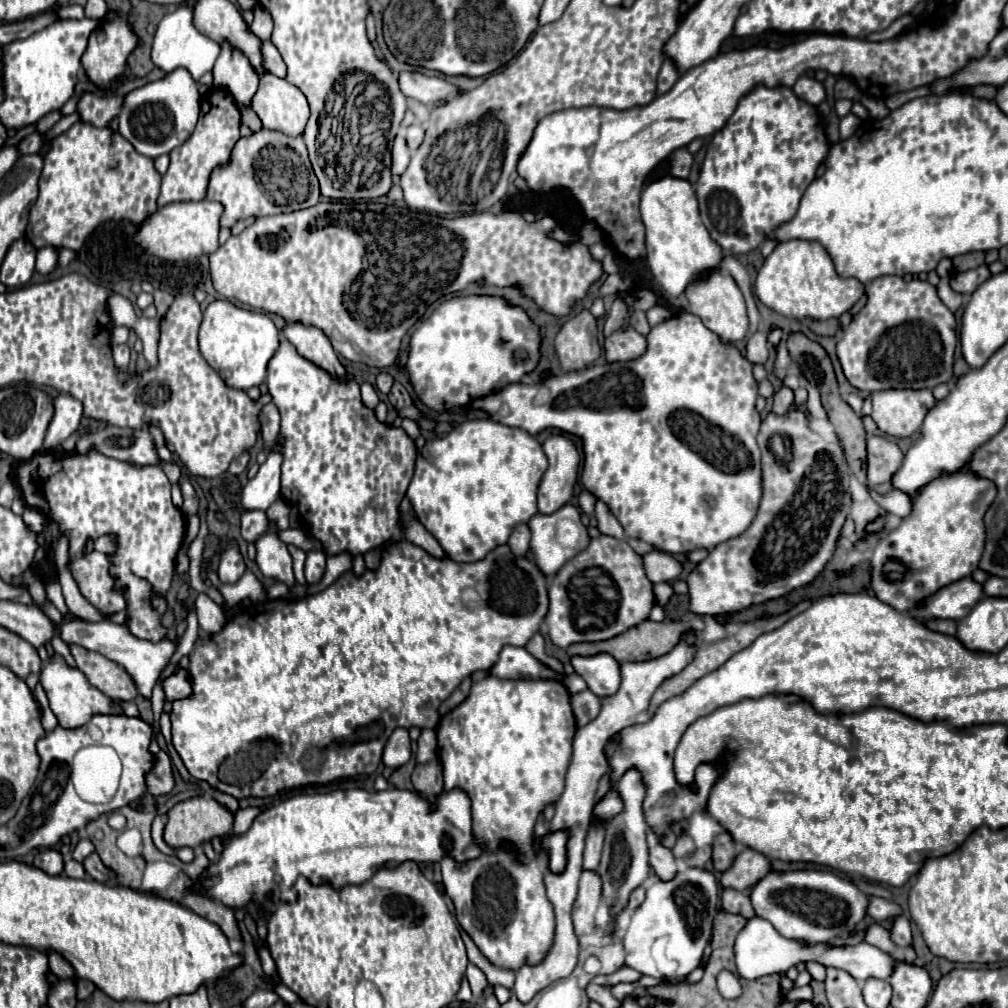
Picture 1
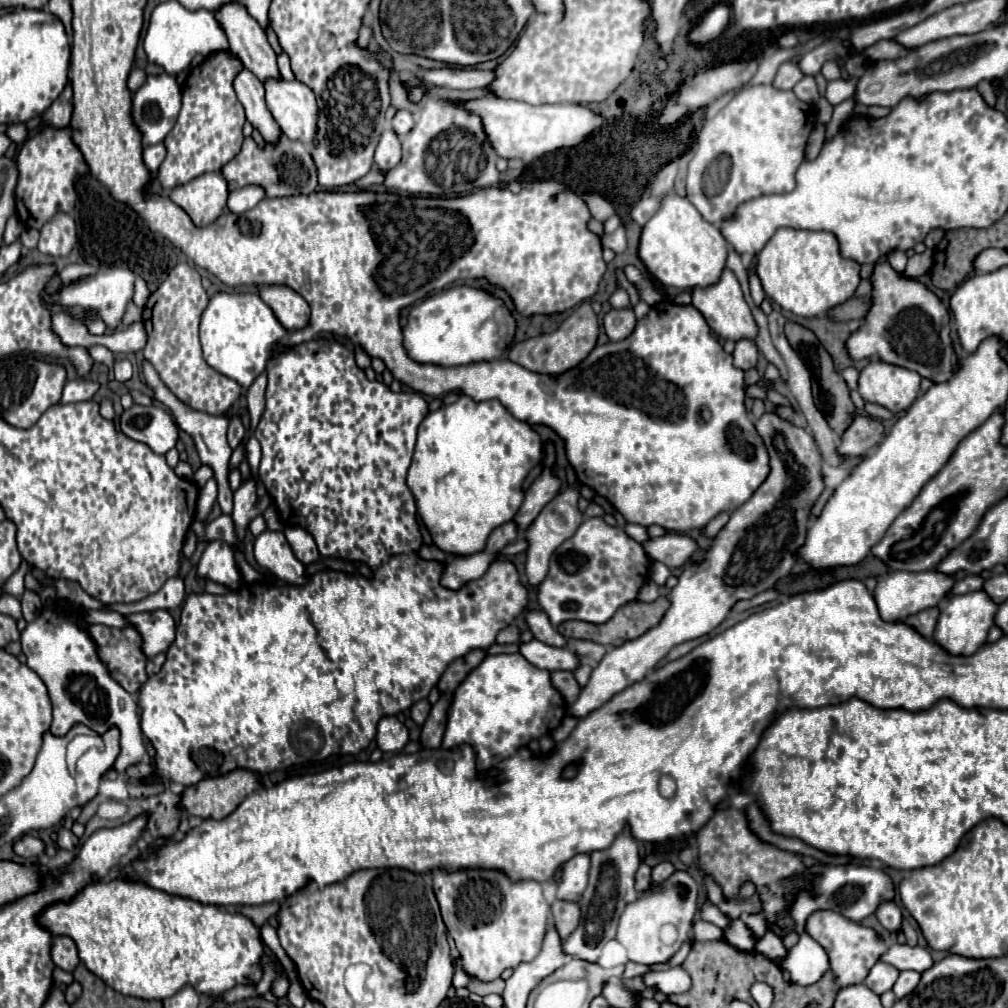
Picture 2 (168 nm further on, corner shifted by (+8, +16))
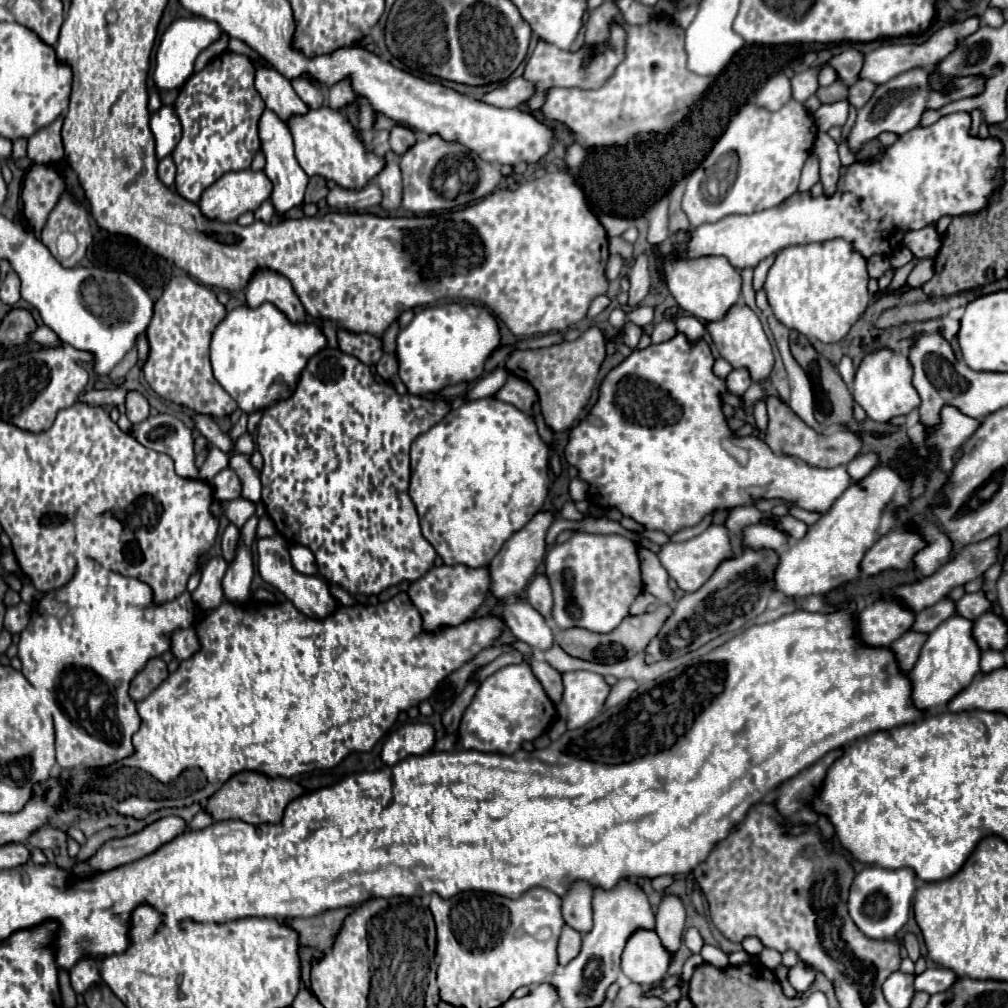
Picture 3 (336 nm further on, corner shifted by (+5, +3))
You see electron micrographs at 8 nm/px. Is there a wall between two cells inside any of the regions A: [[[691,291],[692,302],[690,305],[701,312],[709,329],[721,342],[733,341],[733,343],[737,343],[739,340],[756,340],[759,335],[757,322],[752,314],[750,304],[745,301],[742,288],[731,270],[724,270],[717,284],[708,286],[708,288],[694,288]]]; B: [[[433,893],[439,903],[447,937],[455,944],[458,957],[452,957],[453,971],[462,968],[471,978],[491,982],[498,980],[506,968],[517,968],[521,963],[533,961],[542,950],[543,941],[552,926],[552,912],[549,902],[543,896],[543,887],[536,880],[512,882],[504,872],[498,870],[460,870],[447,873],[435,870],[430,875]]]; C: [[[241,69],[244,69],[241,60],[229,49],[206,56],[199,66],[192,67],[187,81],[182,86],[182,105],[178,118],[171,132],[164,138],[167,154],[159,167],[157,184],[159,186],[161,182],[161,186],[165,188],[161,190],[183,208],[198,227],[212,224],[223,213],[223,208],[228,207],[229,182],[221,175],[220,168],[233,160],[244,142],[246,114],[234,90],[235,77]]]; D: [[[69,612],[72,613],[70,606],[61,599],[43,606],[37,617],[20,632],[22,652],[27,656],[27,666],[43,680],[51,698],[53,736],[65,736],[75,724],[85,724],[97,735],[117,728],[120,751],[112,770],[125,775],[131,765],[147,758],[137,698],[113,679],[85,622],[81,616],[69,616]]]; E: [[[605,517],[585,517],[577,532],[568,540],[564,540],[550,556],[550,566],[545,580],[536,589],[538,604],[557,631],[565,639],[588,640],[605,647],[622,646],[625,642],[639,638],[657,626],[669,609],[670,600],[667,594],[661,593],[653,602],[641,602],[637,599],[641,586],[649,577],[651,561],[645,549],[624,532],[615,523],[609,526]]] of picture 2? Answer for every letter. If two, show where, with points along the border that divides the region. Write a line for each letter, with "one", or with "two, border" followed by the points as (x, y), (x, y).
A: one
B: one
C: two, border (219, 171), (207, 171), (166, 192)
D: one
E: two, border (636, 599), (623, 604), (603, 623), (567, 619), (555, 626)

